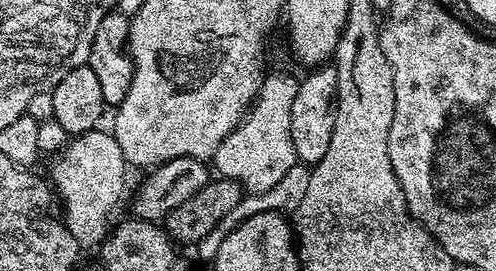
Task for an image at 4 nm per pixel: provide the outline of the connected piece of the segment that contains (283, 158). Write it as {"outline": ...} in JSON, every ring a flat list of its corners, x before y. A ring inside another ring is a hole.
{"outline":[[285,71,268,72,253,107,213,152,211,165,218,176,240,181,250,193,269,191,297,164,291,140,291,106,300,82]]}

